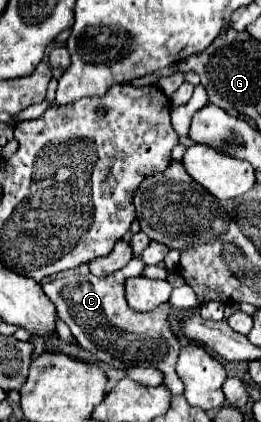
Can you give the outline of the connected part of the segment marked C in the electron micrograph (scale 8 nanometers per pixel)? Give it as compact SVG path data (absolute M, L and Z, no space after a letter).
M133 257L117 273L105 277L95 277L91 273L57 277L53 281L43 283L43 291L59 309L59 317L69 325L77 343L89 353L93 353L97 361L113 367L125 365L157 367L165 373L163 385L167 385L173 391L173 395L181 395L183 381L175 371L181 347L169 325L169 307L159 307L157 311L151 313L137 313L129 309L125 301L125 279L141 277L143 269L145 269L143 259Z

